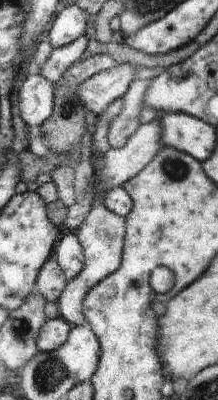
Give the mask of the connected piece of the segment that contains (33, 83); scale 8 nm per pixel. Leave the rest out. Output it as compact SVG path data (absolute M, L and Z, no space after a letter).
M30 70L18 86L19 108L22 120L31 129L40 128L53 114L56 93L52 83Z

